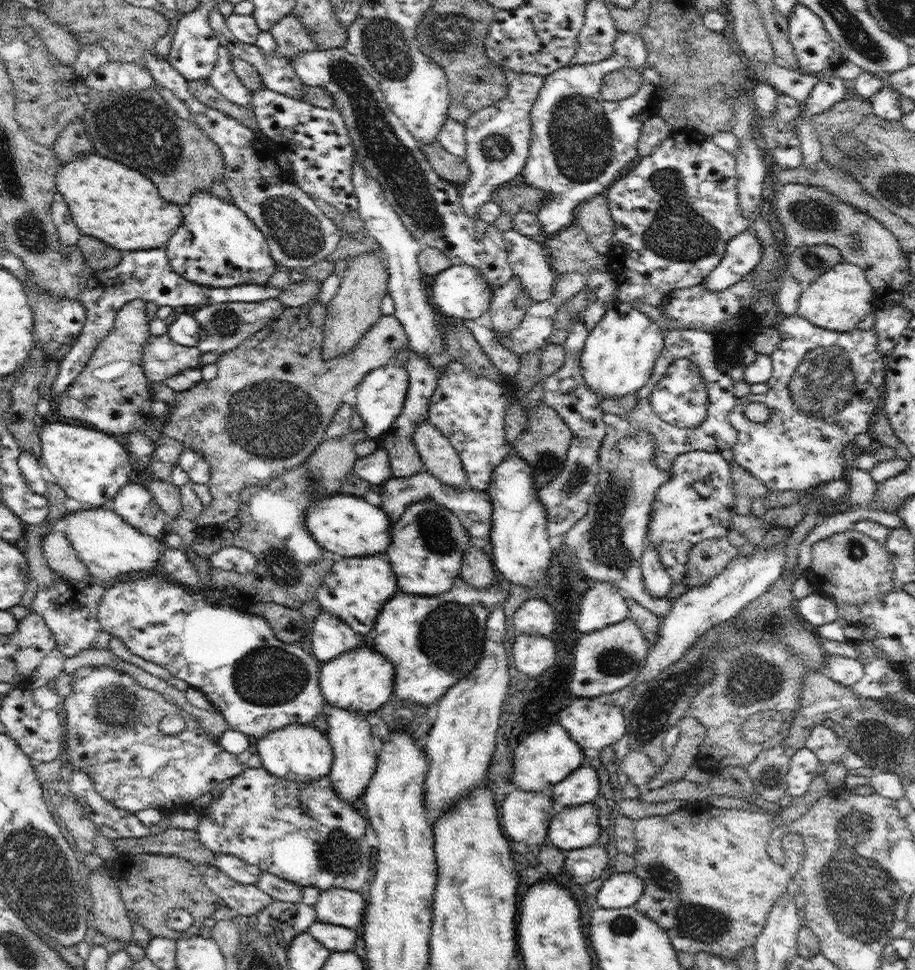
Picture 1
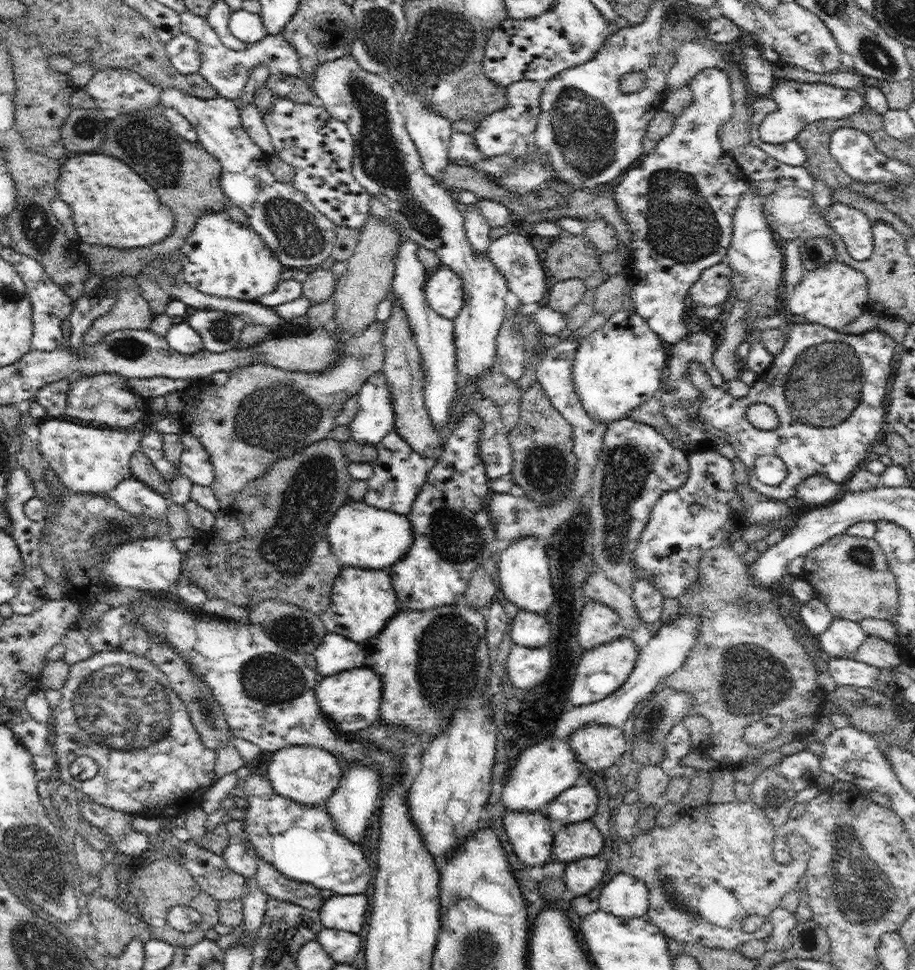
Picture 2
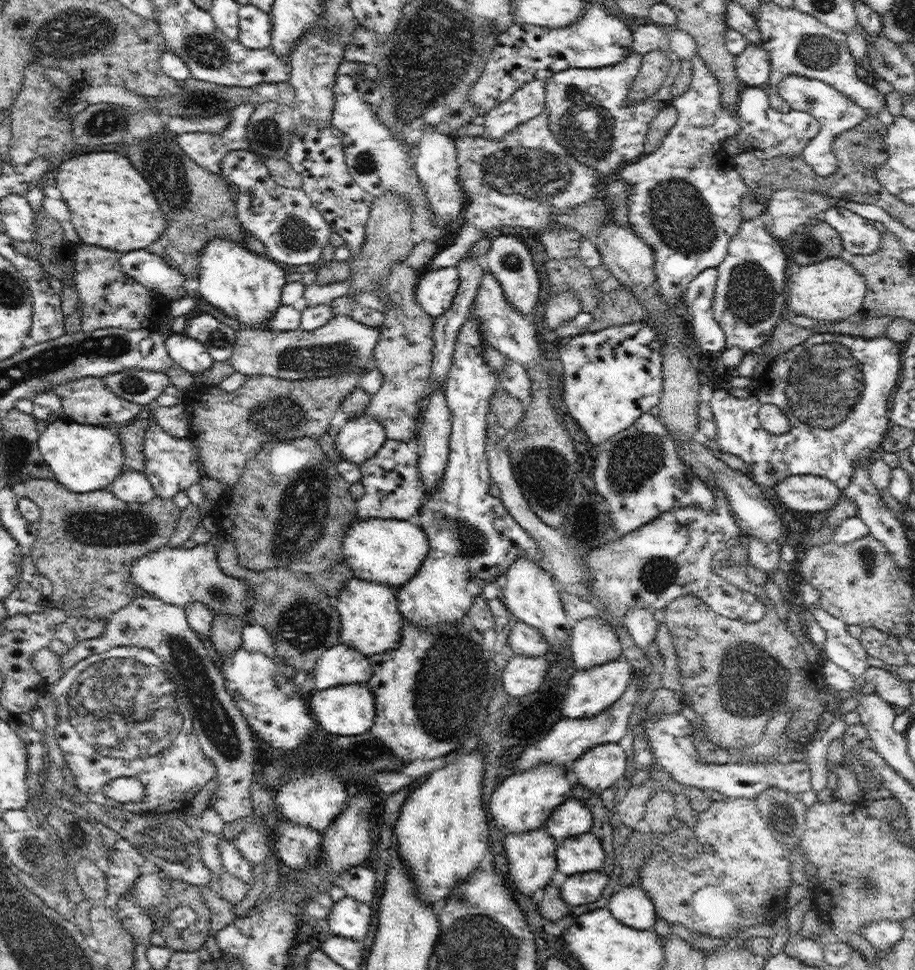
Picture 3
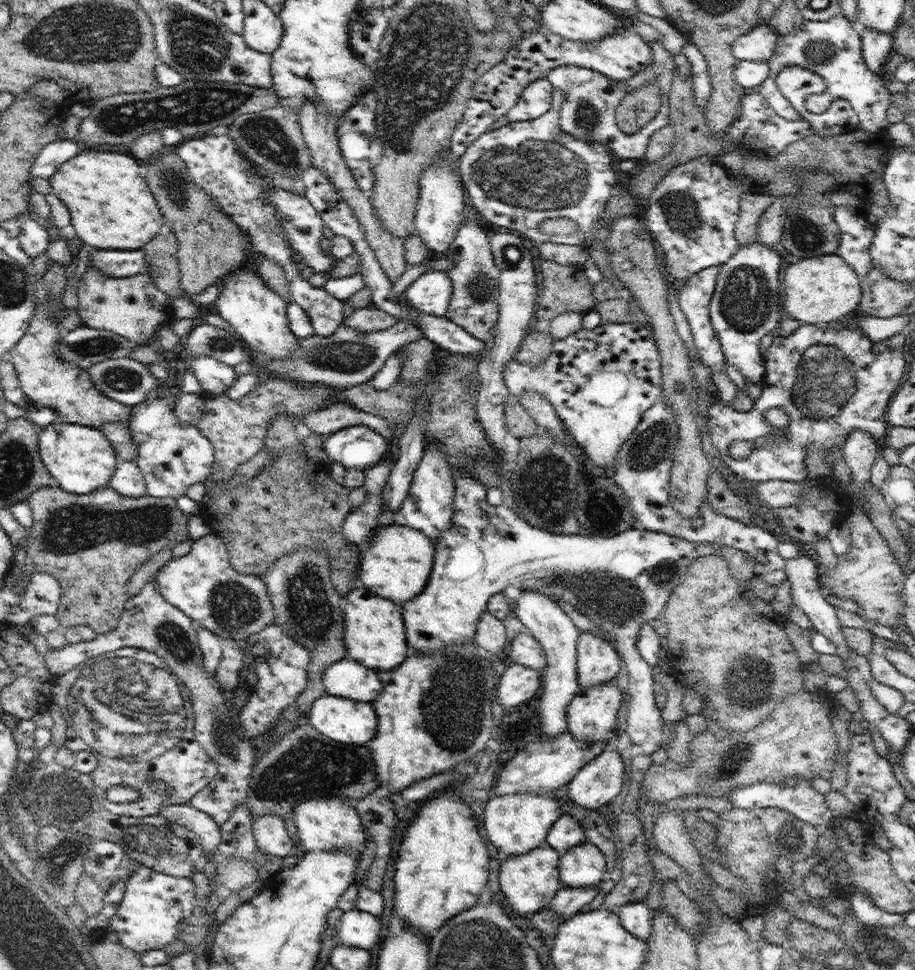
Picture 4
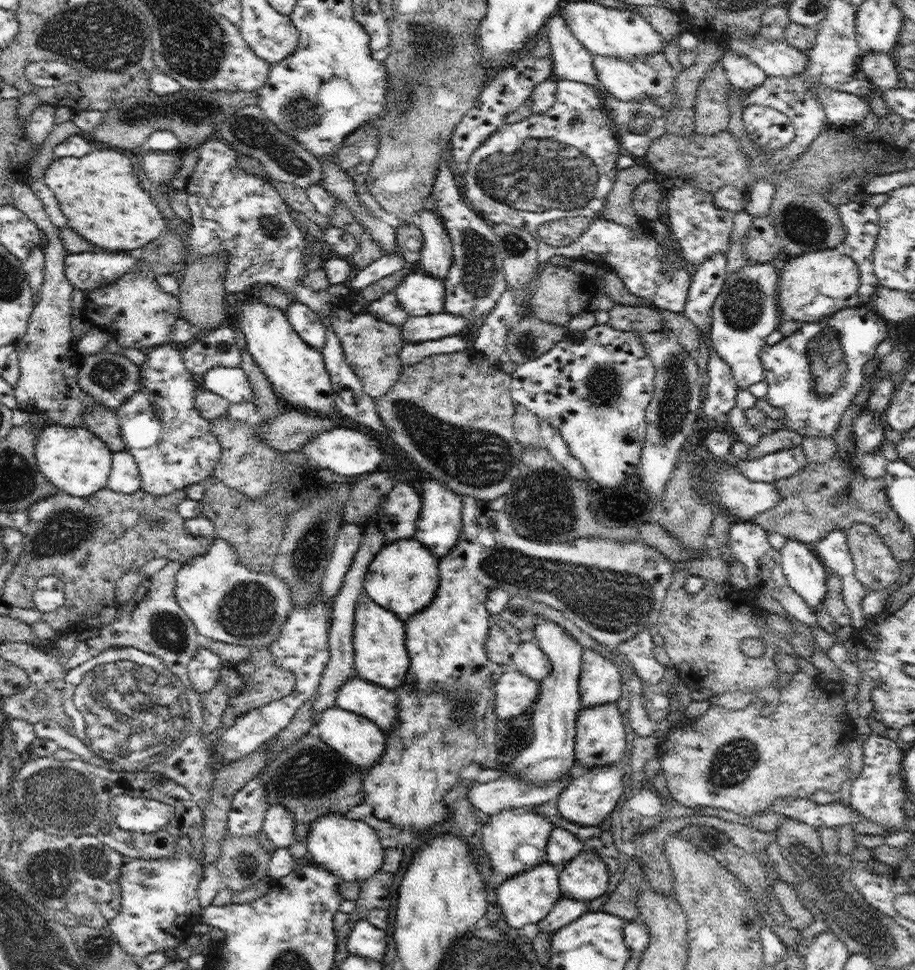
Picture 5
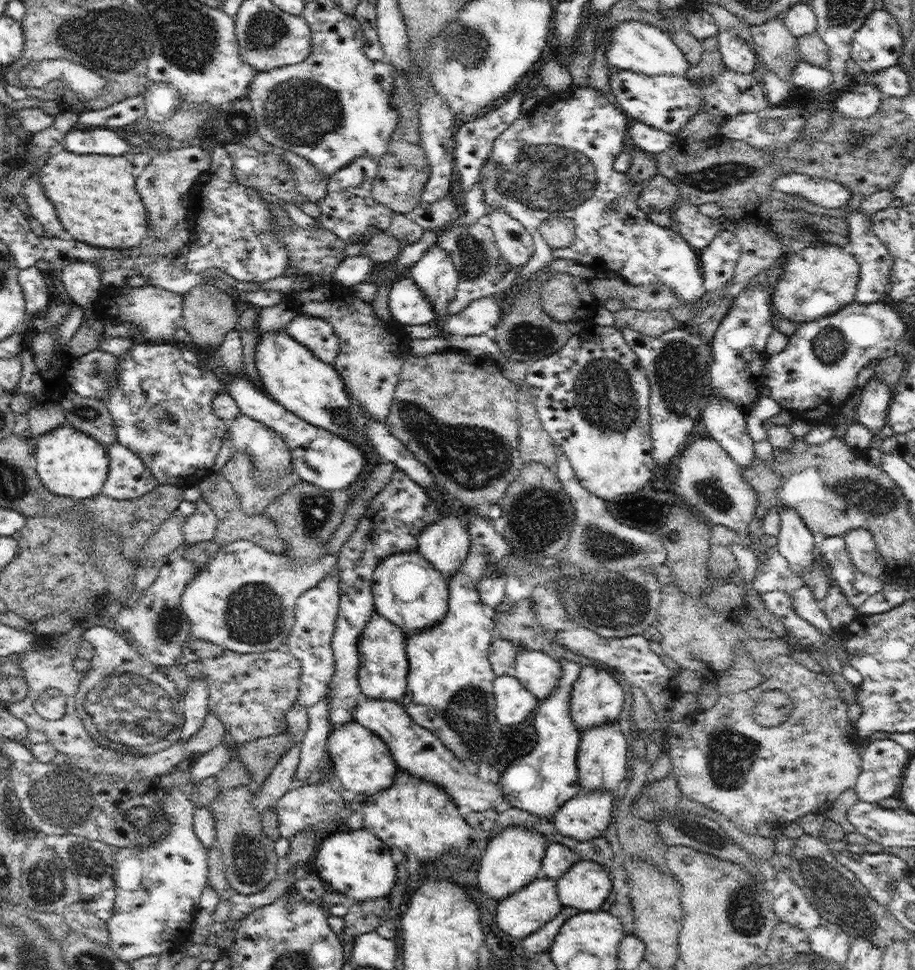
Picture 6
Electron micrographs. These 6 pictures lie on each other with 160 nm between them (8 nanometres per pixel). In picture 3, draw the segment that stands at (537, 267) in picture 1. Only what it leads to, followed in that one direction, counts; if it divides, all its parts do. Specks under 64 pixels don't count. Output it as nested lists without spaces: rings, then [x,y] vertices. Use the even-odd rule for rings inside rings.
[[[499,235],[492,241],[490,249],[484,258],[486,269],[498,280],[506,299],[518,312],[531,315],[536,312],[535,306],[540,300],[541,284],[538,272],[534,268],[534,262],[528,244],[525,240],[511,235]]]

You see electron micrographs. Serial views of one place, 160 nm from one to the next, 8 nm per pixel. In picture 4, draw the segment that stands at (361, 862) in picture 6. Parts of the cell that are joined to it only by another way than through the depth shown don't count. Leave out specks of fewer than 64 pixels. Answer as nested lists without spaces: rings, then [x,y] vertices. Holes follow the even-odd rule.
[[[311,798],[294,807],[292,816],[298,829],[298,846],[304,851],[318,850],[353,850],[362,855],[366,848],[365,826],[357,809],[349,801],[342,798]]]

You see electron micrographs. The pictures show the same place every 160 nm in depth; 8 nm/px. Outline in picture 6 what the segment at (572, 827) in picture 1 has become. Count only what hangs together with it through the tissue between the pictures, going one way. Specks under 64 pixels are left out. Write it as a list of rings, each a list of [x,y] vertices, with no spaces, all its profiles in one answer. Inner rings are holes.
[[[580,860],[556,881],[556,888],[564,907],[598,911],[612,890],[612,878],[601,864]]]

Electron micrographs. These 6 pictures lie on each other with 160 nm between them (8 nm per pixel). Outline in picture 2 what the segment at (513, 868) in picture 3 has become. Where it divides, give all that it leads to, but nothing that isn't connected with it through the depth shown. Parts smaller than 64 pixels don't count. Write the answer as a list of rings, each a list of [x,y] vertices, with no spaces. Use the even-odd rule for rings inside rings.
[[[507,809],[503,818],[513,851],[526,866],[543,866],[553,854],[554,832],[550,819],[539,812]]]

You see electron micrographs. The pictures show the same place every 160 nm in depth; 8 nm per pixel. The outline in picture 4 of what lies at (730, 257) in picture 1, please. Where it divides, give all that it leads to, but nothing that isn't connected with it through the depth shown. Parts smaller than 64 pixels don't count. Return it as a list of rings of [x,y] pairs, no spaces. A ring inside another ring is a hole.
[[[714,265],[694,276],[690,276],[686,282],[683,282],[679,288],[679,304],[681,310],[686,315],[687,321],[690,324],[690,330],[693,336],[694,346],[698,351],[702,361],[707,368],[711,370],[721,370],[721,372],[726,372],[725,357],[722,351],[722,346],[718,340],[718,335],[712,326],[709,317],[709,304],[712,299],[715,287],[716,278],[718,277],[718,272],[720,271],[720,265]]]

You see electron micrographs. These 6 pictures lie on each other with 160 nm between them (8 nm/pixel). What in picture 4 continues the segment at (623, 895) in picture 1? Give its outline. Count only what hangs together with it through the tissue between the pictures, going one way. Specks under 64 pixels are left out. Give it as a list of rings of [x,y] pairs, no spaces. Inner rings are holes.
[[[645,901],[631,902],[618,908],[621,925],[632,936],[647,940],[652,932],[653,911],[648,909]]]

